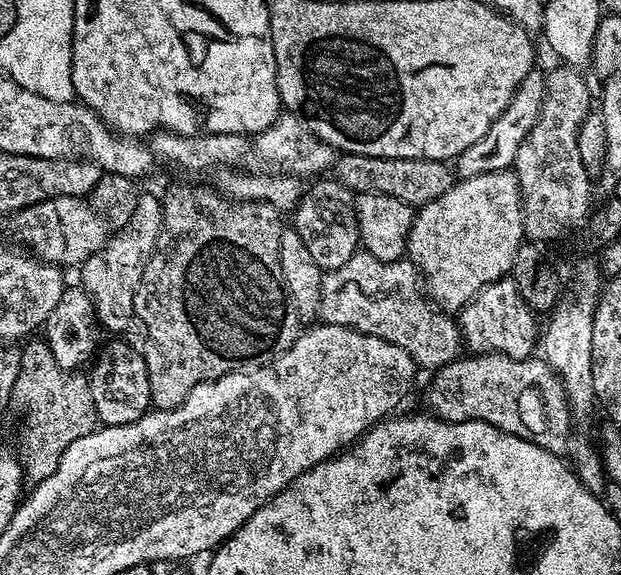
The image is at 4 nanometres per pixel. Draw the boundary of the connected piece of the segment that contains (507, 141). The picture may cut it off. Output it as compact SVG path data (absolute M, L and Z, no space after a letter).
M534 67L522 79L520 90L510 99L510 103L494 123L490 123L490 131L478 139L478 143L470 143L466 151L462 151L454 159L454 173L457 178L473 177L474 175L486 175L490 171L502 171L503 169L511 170L516 164L518 147L530 135L534 123L538 123L538 115L542 109L544 96L548 90L547 76L539 68Z

